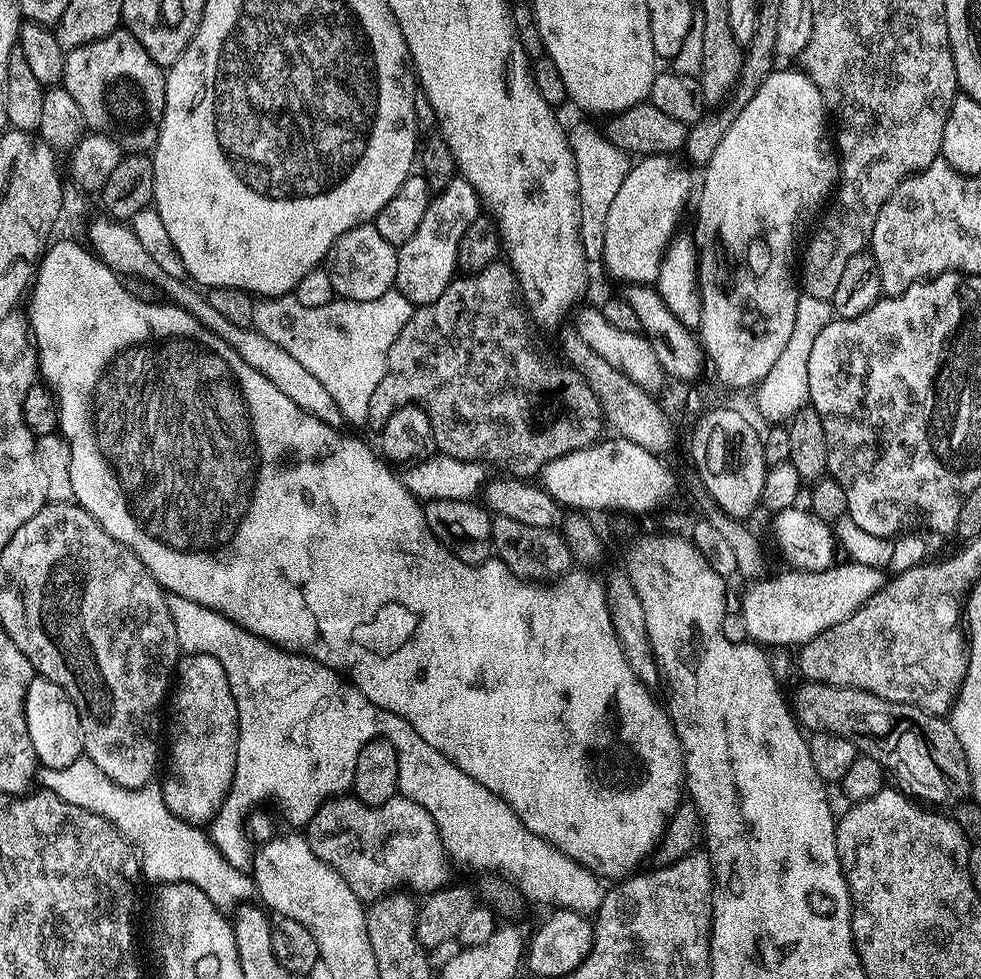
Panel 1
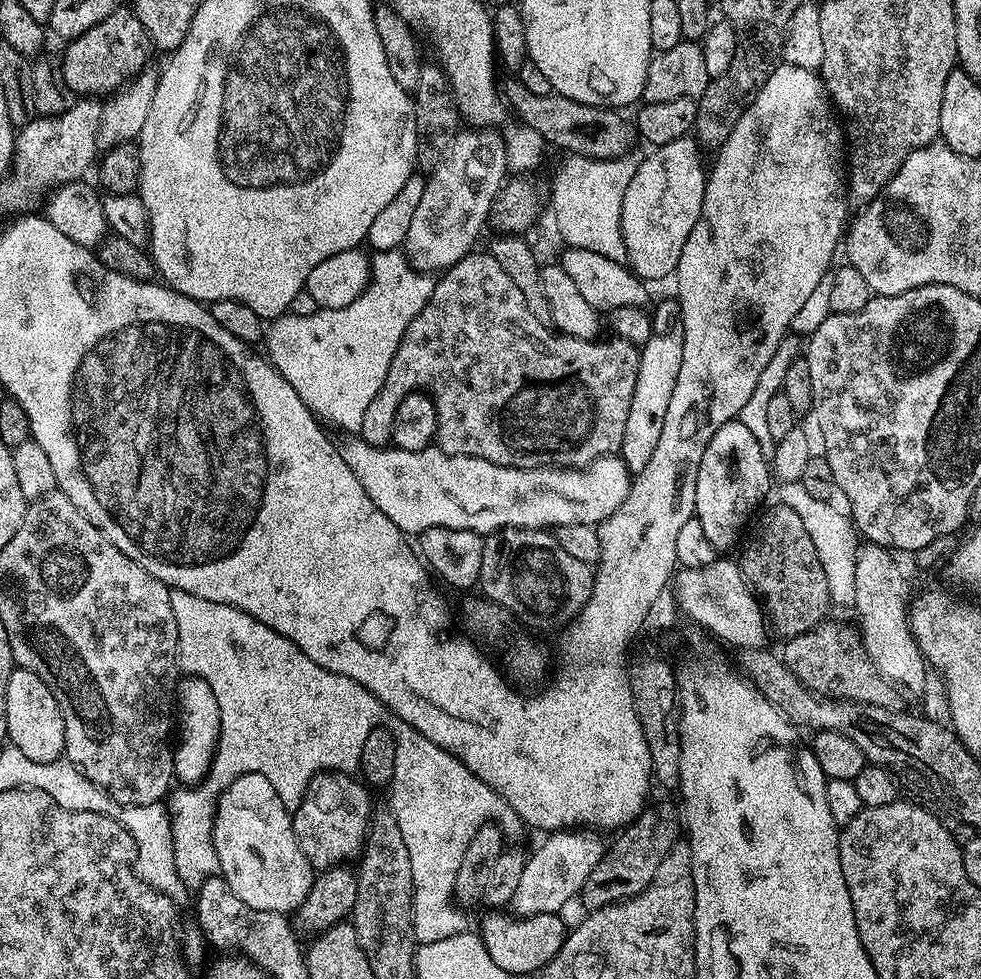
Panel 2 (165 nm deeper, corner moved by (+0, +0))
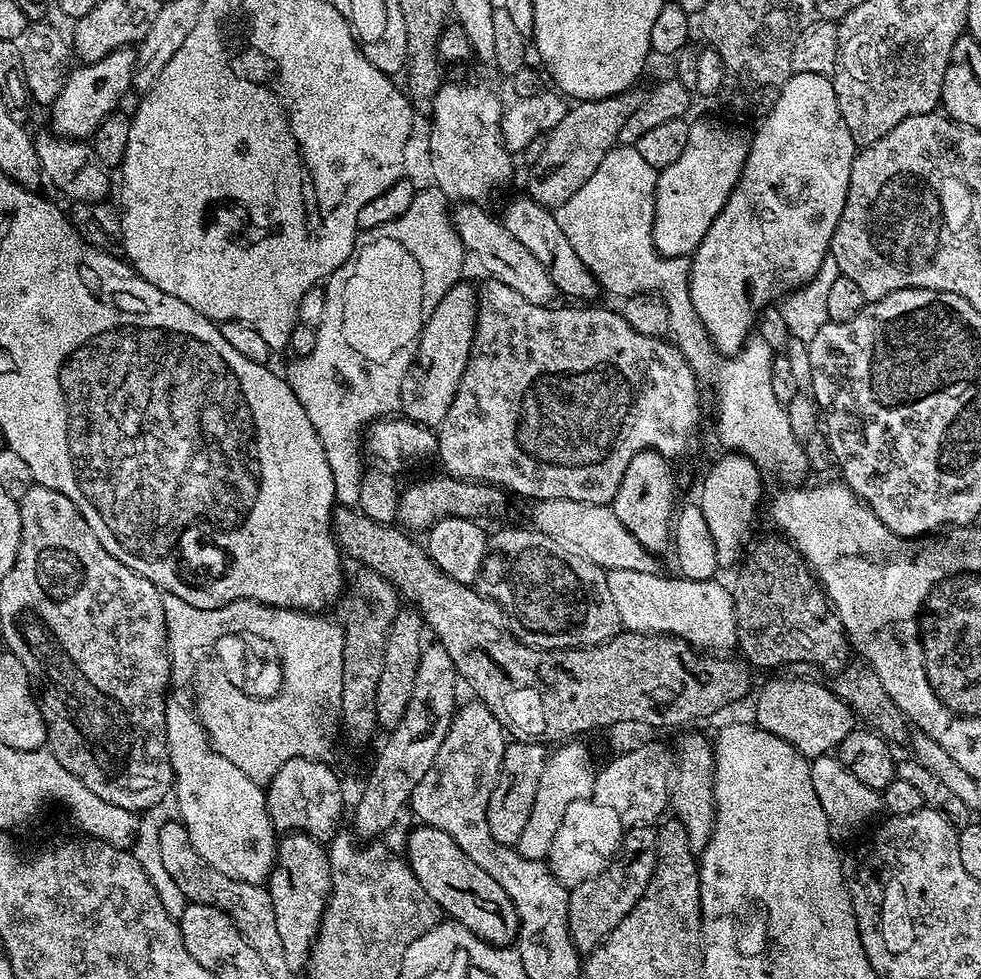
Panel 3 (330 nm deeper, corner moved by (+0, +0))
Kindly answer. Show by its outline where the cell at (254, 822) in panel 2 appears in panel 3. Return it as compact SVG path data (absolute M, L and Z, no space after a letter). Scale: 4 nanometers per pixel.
M174 698L169 699L166 706L166 742L174 773L174 797L176 796L176 804L180 807L178 816L184 829L188 831L194 850L198 850L200 857L214 866L214 870L226 874L226 878L264 884L276 862L278 843L278 833L272 827L272 819L268 813L265 789L254 783L252 777L242 774L242 770L238 770L234 762L226 762L226 758L222 758L222 754L212 748L195 711Z

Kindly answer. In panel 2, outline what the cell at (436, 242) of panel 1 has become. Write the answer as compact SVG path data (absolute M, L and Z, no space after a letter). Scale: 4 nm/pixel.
M495 127L464 131L457 131L440 165L427 173L422 199L410 221L410 234L402 245L417 269L432 274L454 266L477 247L476 239L489 223L494 198L510 172L504 137Z

